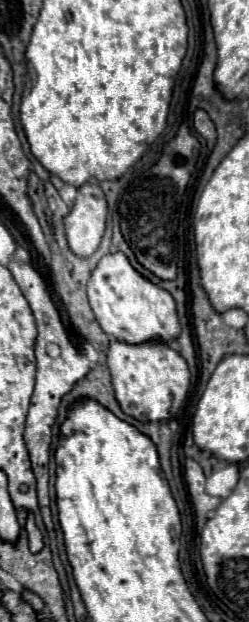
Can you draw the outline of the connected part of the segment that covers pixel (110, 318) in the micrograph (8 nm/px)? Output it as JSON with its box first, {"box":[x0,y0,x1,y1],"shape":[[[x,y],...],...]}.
{"box":[86,251,180,343],"shape":[[[120,251],[104,255],[94,267],[86,285],[90,307],[102,331],[126,343],[144,343],[146,339],[170,341],[180,335],[176,305],[172,295],[140,275]]]}

